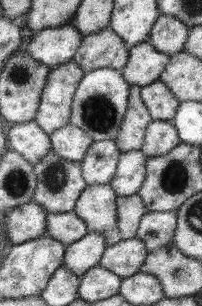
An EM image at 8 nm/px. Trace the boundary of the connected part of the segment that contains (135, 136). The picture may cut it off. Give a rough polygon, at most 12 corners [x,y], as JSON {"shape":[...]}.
{"shape":[[133,85],[120,133],[124,151],[141,149],[153,116]]}

